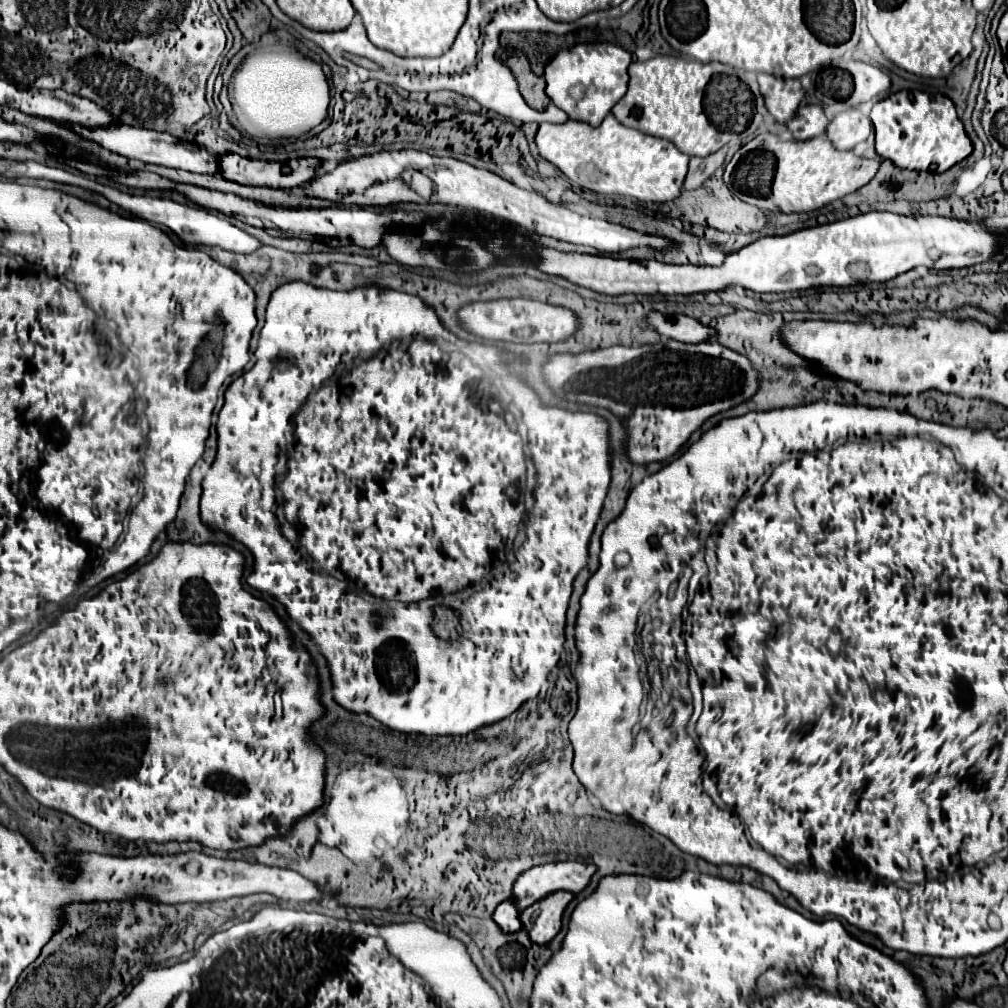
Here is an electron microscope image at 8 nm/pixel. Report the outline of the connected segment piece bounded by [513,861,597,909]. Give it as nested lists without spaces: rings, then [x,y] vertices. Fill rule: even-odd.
[[[555,861],[531,867],[517,879],[513,887],[515,903],[519,909],[527,909],[545,895],[561,889],[581,893],[589,885],[595,871],[595,865],[587,865],[581,861]]]

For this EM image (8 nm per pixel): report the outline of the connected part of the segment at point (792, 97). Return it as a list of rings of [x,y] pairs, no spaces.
[[[759,73],[757,81],[763,93],[767,111],[779,123],[787,123],[805,97],[805,89],[801,87],[799,79],[777,79],[769,73]]]

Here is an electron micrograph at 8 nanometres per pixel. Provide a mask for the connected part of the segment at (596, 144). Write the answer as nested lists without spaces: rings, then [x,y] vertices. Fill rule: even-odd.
[[[611,113],[599,127],[573,119],[565,123],[541,123],[535,145],[539,155],[553,163],[571,183],[595,193],[627,195],[651,203],[671,201],[679,195],[689,163],[689,157],[671,141],[629,129]]]

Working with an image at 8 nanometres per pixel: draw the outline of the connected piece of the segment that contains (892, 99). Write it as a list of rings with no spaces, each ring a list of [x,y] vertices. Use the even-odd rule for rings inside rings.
[[[899,91],[893,93],[873,105],[871,121],[875,127],[875,149],[877,155],[883,159],[893,161],[901,169],[913,169],[913,171],[937,171],[943,173],[955,163],[963,161],[967,155],[971,155],[973,145],[963,129],[963,123],[959,121],[955,113],[955,105],[949,97],[941,93],[923,93],[923,91]]]

